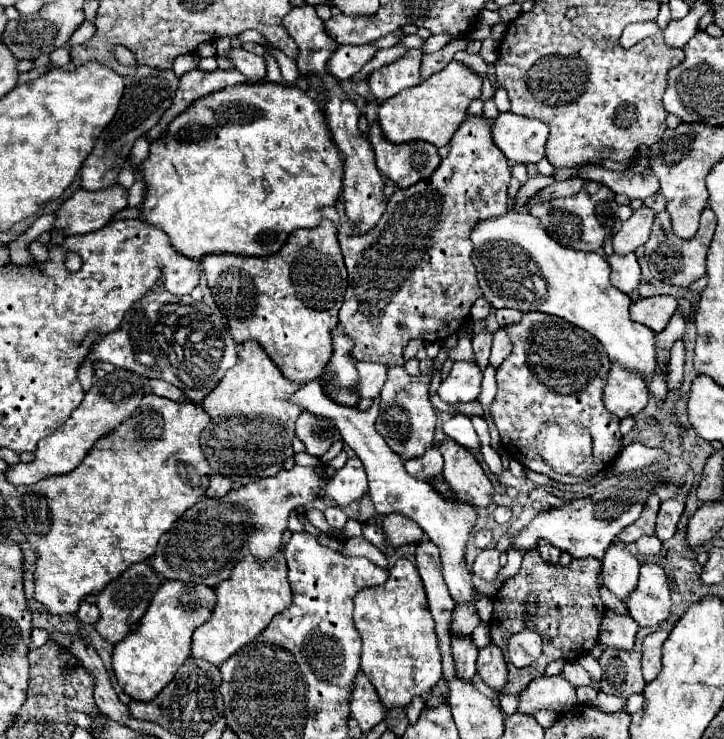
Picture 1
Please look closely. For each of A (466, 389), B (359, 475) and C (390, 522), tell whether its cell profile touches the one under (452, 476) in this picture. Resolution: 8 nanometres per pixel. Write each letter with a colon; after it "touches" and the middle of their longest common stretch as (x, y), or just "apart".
A: apart
B: apart
C: apart

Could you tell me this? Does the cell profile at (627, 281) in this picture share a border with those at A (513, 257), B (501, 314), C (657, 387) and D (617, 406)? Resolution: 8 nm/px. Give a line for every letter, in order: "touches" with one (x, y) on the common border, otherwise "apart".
A: touches (610, 280)
B: apart
C: apart
D: apart

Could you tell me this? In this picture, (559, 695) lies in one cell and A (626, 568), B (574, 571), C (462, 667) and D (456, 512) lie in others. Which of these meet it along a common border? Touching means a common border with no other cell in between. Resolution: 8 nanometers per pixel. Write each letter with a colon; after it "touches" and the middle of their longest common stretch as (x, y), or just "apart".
A: apart
B: touches (529, 683)
C: apart
D: apart

